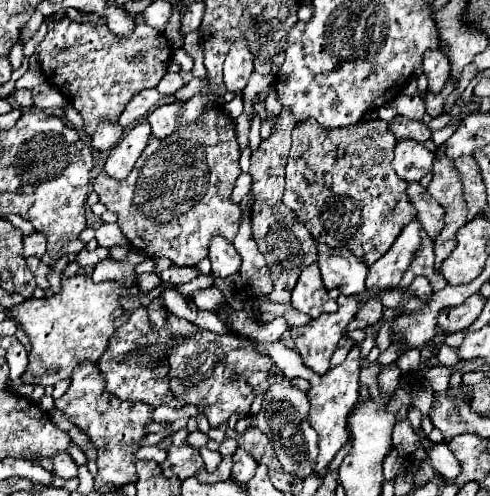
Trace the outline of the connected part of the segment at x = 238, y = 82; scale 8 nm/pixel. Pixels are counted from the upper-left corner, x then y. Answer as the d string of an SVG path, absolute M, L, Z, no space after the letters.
M237 40L223 64L223 74L225 74L225 86L231 94L239 92L245 88L249 76L253 74L253 52L249 50L247 40Z

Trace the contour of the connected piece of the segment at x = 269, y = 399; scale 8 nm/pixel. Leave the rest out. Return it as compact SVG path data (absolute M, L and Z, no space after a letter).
M283 376L281 380L277 380L275 384L271 384L265 390L261 412L255 416L255 426L259 430L263 430L271 438L271 444L275 448L275 454L277 454L281 466L287 472L301 474L301 478L307 478L307 476L313 474L315 458L317 458L317 452L319 452L319 448L317 448L317 434L309 426L307 414L309 414L307 394L301 392L299 388L295 388L291 384L291 380Z

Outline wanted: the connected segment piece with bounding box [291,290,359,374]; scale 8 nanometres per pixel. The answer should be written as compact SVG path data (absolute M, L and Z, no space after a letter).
M331 290L329 294L339 304L335 314L321 314L307 326L291 328L291 336L295 340L297 352L303 358L303 364L317 374L325 374L329 370L331 354L345 334L347 324L359 310L359 302L351 296L343 296L341 290Z

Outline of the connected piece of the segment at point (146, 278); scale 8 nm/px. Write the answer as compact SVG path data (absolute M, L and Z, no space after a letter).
M141 274L139 282L141 282L141 290L147 290L147 292L161 286L161 278L157 274Z

